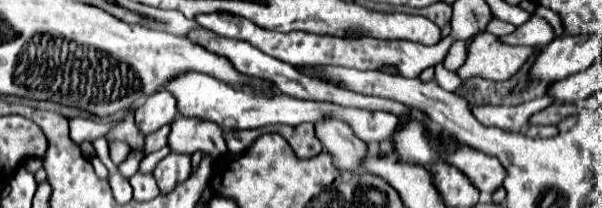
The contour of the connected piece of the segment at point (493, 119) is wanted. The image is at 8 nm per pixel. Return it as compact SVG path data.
M541 96L531 102L523 102L517 106L473 106L473 116L485 124L485 126L495 126L505 132L515 132L521 134L529 126L529 118L553 104L551 96Z

